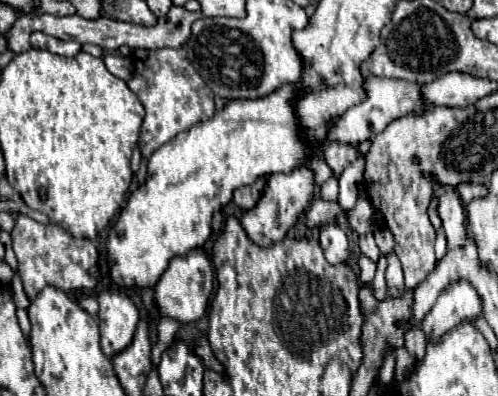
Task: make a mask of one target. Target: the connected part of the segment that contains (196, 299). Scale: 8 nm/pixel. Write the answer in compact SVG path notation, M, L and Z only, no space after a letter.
M204 248L190 250L186 256L170 260L170 266L156 284L156 304L162 316L176 318L178 322L196 322L206 312L210 292L214 290L214 266Z

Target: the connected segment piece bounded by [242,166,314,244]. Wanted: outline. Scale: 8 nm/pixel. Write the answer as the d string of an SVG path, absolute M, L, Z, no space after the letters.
M306 166L296 168L290 174L268 176L268 184L266 184L266 190L262 194L262 202L258 202L258 206L254 206L254 210L244 212L244 216L242 216L242 226L248 234L248 238L254 244L260 244L260 240L266 234L272 234L272 242L280 242L286 236L286 232L296 224L298 216L310 204L312 190L314 190L314 174Z

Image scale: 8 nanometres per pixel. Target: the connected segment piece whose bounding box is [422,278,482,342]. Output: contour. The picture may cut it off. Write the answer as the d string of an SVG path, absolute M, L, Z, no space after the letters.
M460 278L452 282L436 300L432 310L422 320L422 330L428 342L450 332L462 320L474 320L482 314L482 300L474 286Z

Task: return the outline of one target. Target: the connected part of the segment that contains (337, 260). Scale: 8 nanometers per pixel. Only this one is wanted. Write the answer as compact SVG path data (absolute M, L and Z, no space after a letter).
M328 224L320 228L320 246L330 264L346 264L350 260L350 248L346 232L336 224Z

